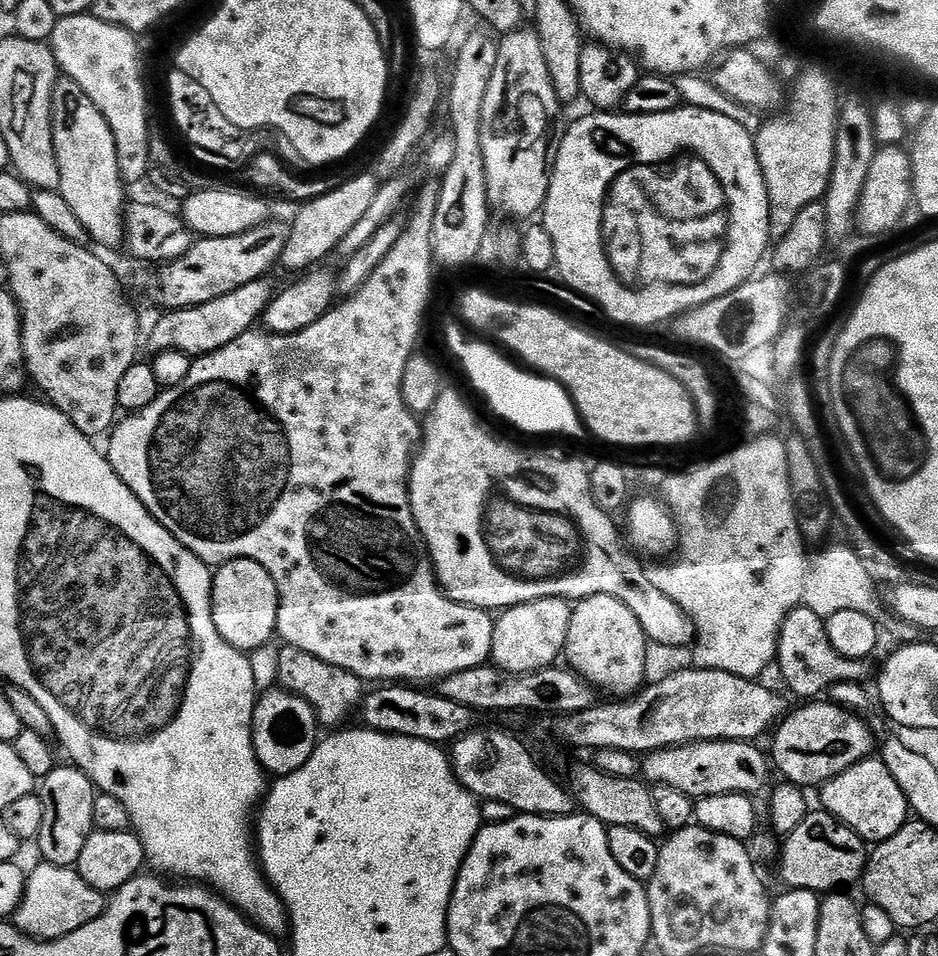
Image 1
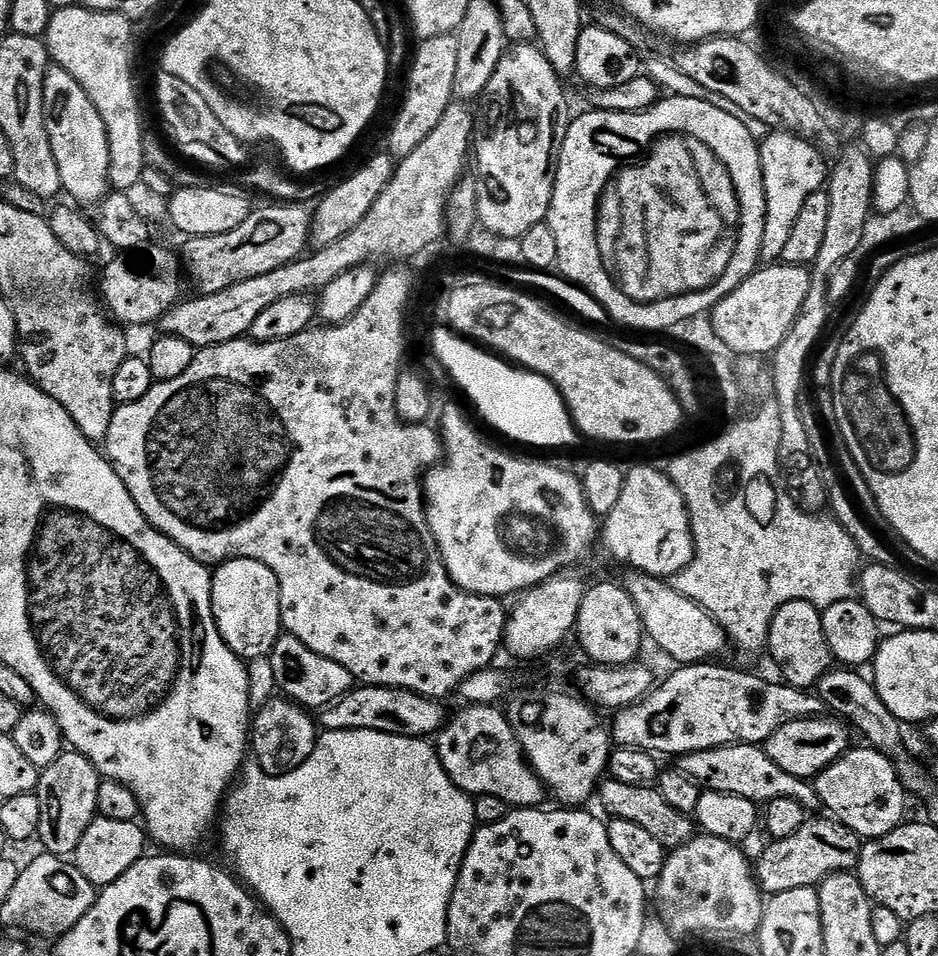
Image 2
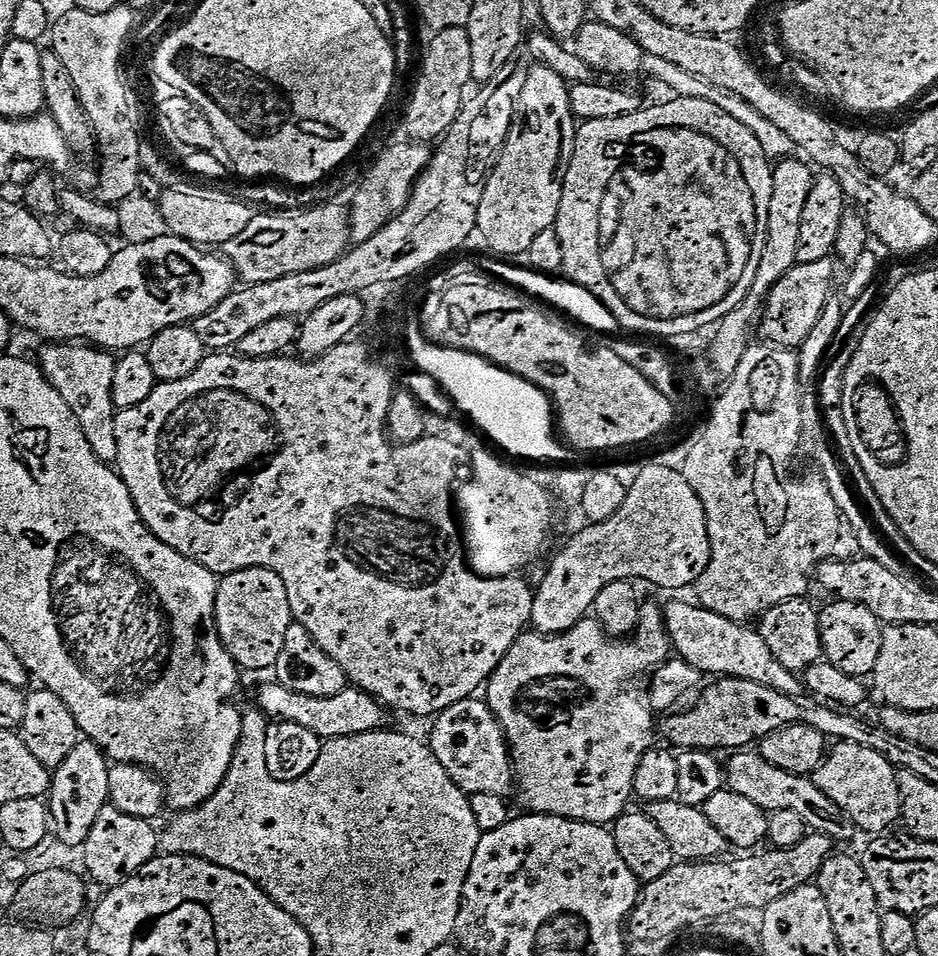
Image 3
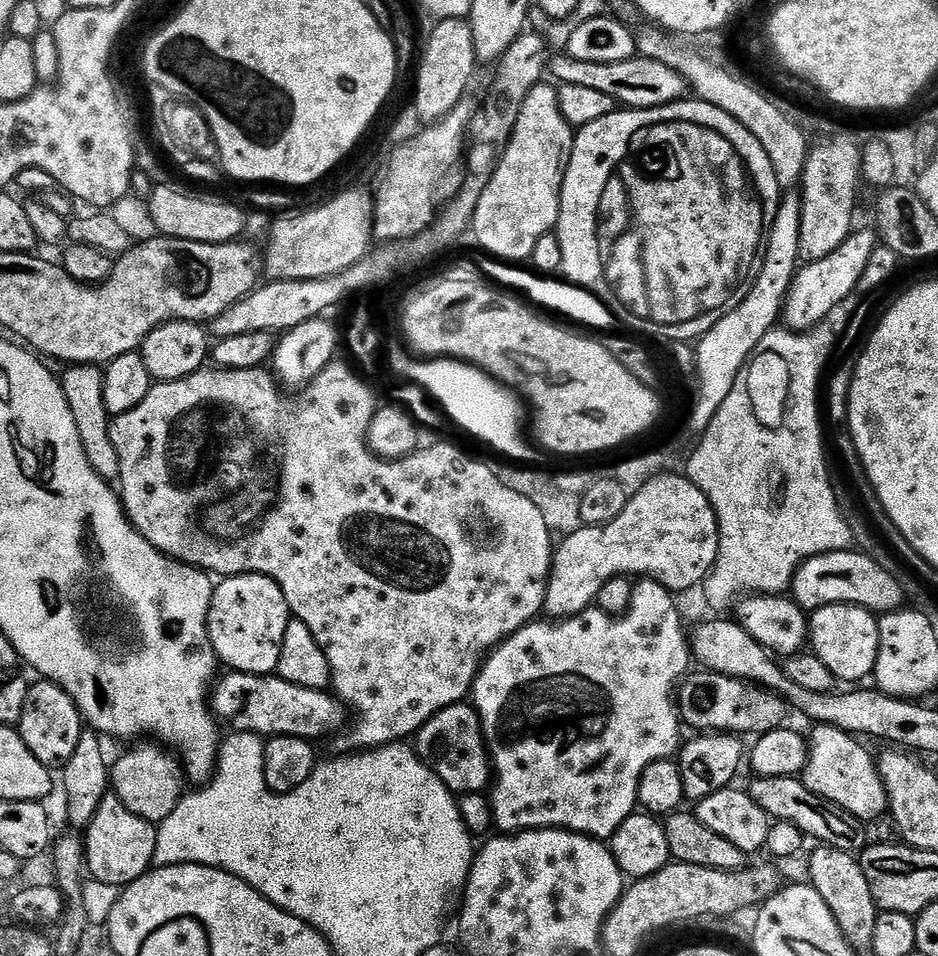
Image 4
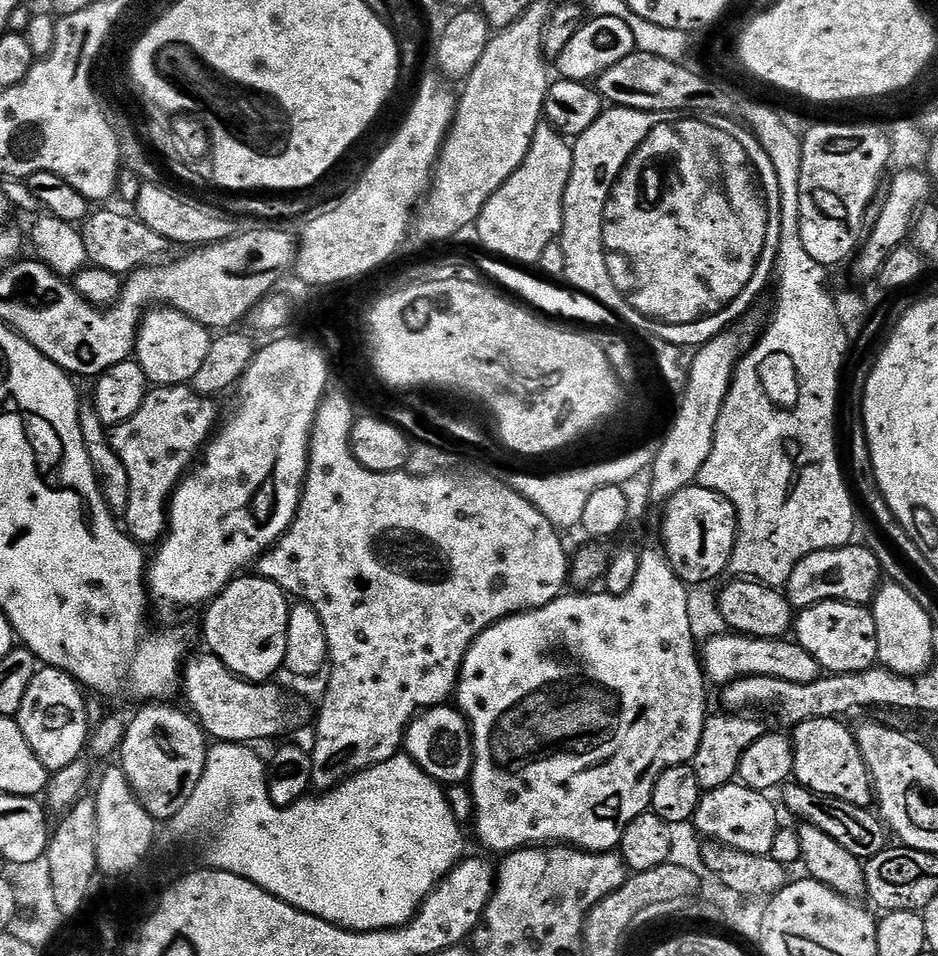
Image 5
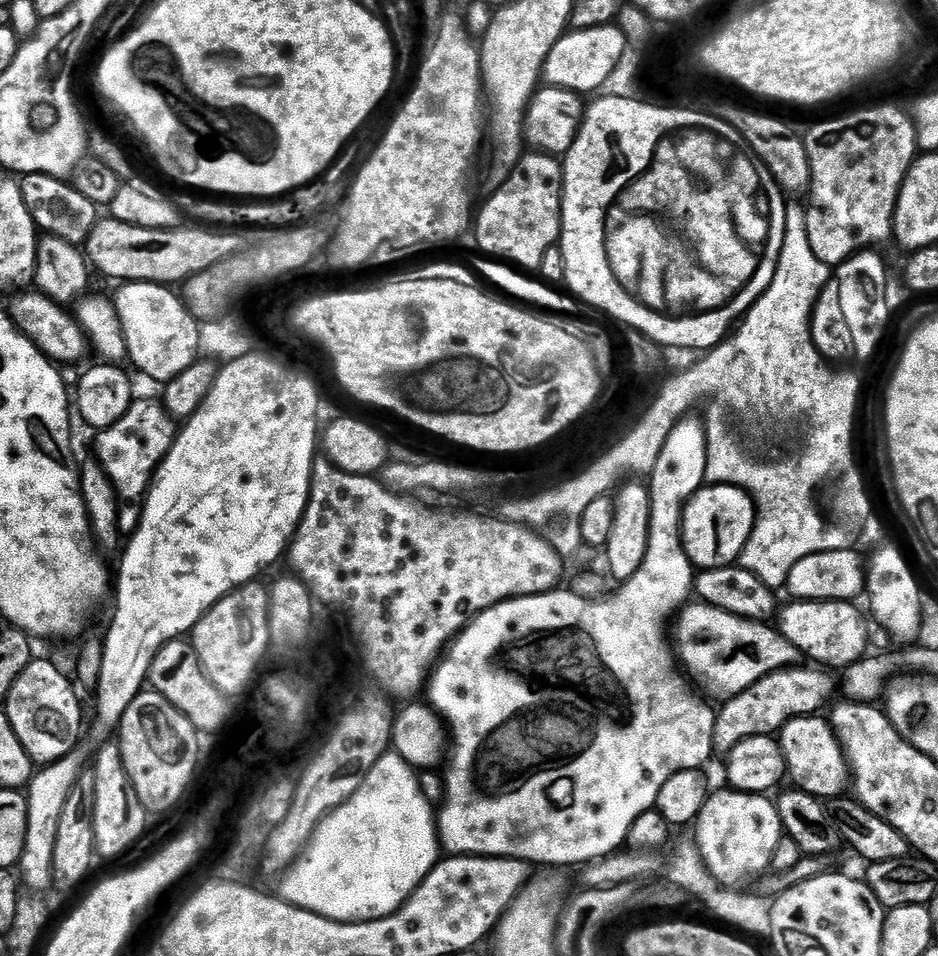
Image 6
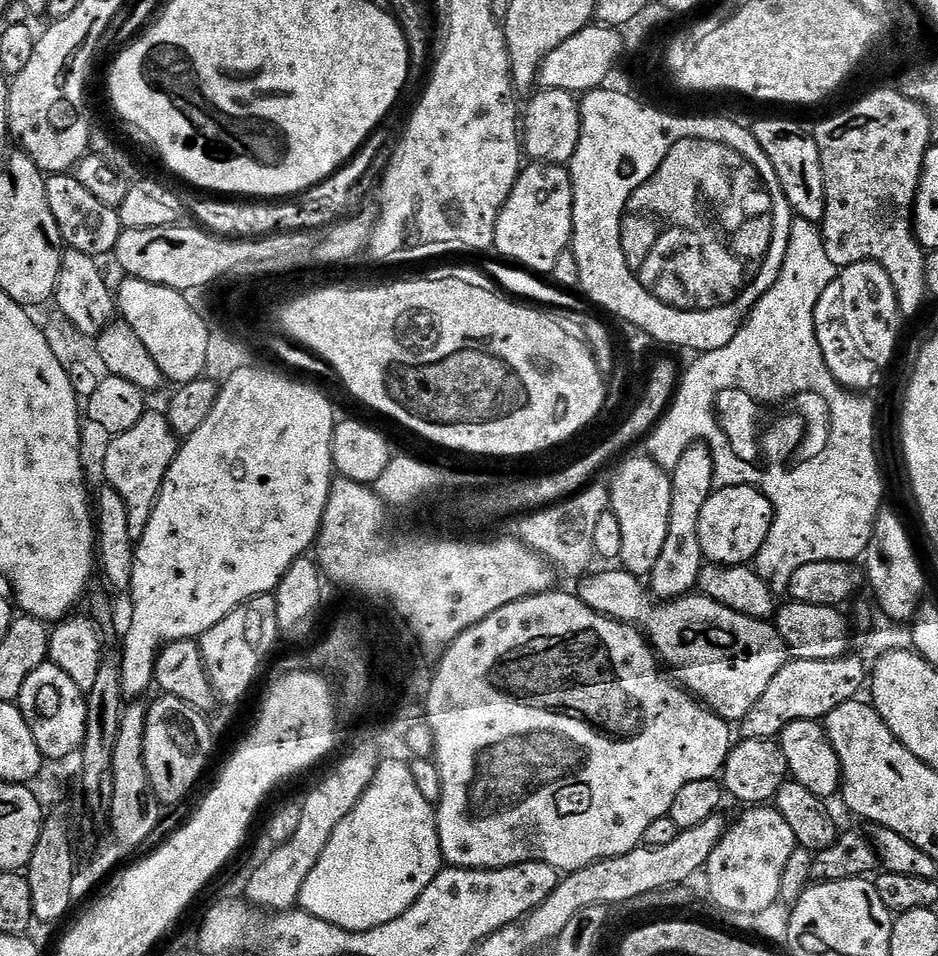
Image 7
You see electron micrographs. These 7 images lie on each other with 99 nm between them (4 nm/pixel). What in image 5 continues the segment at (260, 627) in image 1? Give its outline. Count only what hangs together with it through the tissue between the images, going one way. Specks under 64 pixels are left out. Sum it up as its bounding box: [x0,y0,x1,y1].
[204,574,290,682]

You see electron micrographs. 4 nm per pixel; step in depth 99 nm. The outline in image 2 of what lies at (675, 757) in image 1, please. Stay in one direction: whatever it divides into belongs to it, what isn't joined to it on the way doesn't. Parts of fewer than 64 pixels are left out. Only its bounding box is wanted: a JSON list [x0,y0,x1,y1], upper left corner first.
[678,744,818,810]

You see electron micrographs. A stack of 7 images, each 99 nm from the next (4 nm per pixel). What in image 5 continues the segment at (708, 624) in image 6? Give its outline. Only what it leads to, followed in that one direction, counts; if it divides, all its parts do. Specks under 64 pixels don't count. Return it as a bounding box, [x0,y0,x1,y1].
[702,636,822,686]

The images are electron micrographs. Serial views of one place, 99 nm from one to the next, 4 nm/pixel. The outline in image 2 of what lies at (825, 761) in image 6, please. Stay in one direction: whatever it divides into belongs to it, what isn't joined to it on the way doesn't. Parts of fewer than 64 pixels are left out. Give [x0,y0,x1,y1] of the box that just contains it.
[815,746,905,841]

